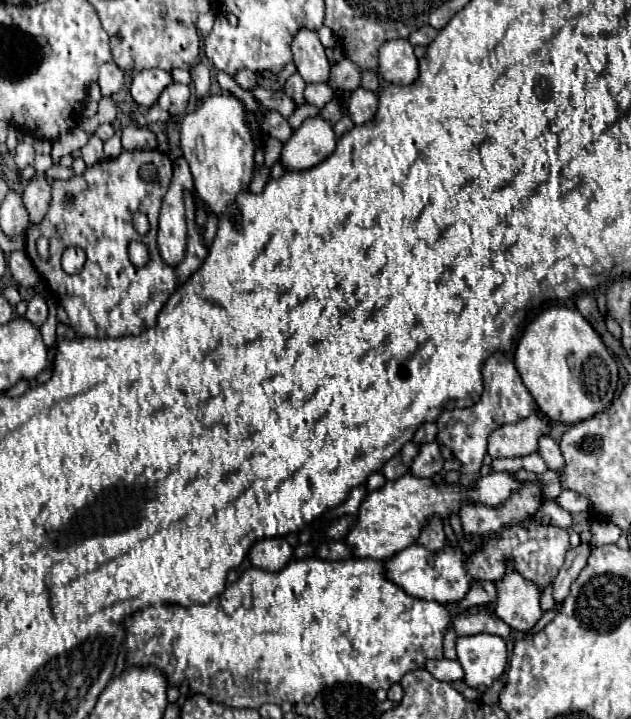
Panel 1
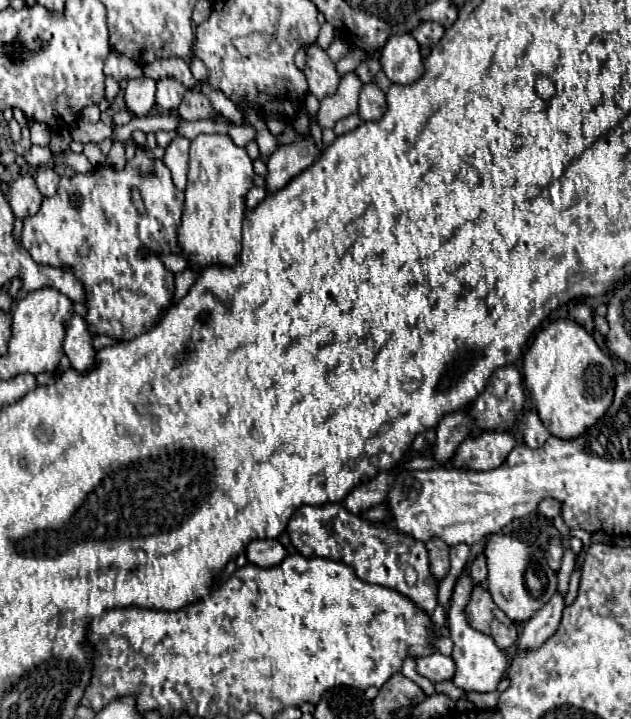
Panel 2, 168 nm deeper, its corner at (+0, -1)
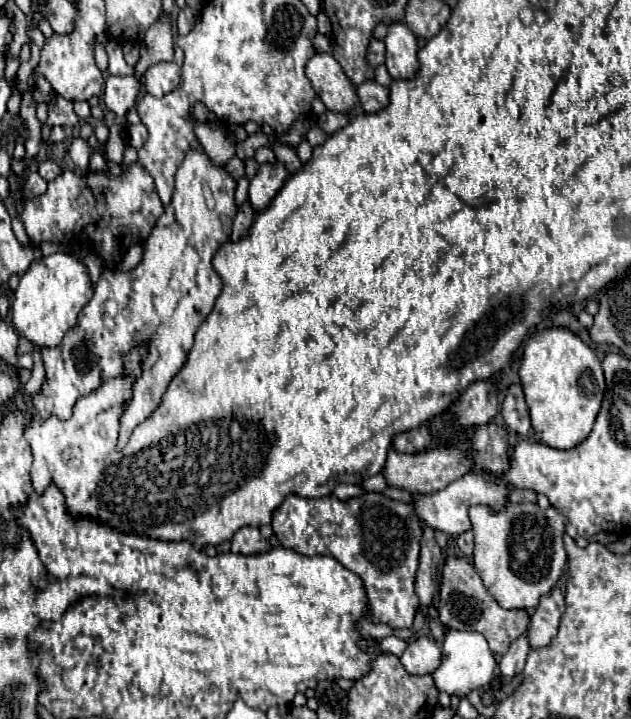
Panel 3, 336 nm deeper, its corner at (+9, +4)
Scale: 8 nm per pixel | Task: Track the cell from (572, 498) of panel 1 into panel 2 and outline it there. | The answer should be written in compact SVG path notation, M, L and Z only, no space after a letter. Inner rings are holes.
M546 498L544 502L538 504L538 512L548 518L556 518L556 516L560 516L560 502L556 502L554 498Z

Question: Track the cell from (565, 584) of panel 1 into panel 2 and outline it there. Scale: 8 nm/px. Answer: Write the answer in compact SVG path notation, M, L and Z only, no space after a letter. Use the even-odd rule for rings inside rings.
M556 592L548 604L544 604L524 626L522 636L518 640L518 648L528 650L528 648L538 648L542 646L556 630L562 618L564 610L564 598L560 592Z

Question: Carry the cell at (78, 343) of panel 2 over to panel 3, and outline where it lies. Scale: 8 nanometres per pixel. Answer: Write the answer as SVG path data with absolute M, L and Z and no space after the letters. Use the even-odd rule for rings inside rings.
M191 149L185 155L185 161L177 169L175 175L175 193L171 203L164 208L163 215L157 219L155 229L151 229L147 241L143 243L143 259L139 265L127 273L101 273L101 279L95 285L93 299L81 311L77 323L63 337L63 341L55 349L47 349L43 353L45 363L45 381L41 389L33 395L33 405L39 417L47 419L51 415L61 421L69 419L73 413L73 405L79 397L95 391L104 378L125 377L123 357L135 347L145 345L147 355L141 361L141 377L133 383L133 397L123 405L123 413L119 417L119 443L117 449L123 449L133 433L133 429L143 423L163 401L163 393L171 379L185 365L187 355L193 347L193 337L203 323L203 319L211 313L215 299L221 293L221 279L213 269L213 257L217 249L230 238L233 217L235 217L235 181L229 177L225 167L215 165L203 151Z

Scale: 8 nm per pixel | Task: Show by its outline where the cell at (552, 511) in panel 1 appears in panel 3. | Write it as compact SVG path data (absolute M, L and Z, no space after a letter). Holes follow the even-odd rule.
M449 631L443 647L441 647L441 665L435 669L433 679L435 687L447 695L459 695L465 697L473 689L487 689L491 681L495 679L495 659L493 653L481 633L471 633L471 631Z

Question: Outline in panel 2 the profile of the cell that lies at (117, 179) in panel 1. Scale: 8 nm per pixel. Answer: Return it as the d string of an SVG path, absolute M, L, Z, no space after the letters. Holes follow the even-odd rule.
M138 148L134 158L128 160L124 170L114 170L112 166L98 166L88 174L76 174L72 178L62 178L58 192L46 198L36 216L24 220L22 246L30 252L32 260L52 268L68 268L76 274L78 282L86 292L86 324L92 336L110 336L116 340L132 340L164 316L174 298L174 274L166 270L160 256L162 254L182 254L178 244L178 228L184 210L184 192L176 190L170 178L170 170L162 160L150 158L144 148ZM140 170L148 170L146 176ZM132 188L138 188L144 202L144 214L140 214L132 202ZM78 192L82 196L82 206L72 208L68 196ZM140 248L152 250L152 256L138 256Z

